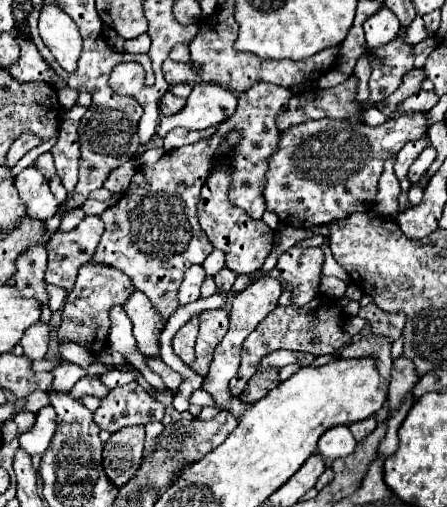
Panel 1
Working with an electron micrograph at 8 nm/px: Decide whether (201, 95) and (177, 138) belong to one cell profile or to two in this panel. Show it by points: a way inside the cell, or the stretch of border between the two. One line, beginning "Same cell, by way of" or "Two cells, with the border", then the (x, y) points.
Two cells, with the border (163, 138), (166, 137), (166, 135), (168, 135), (168, 133), (170, 131), (173, 131), (175, 128), (184, 128), (189, 130), (204, 130), (221, 124)

